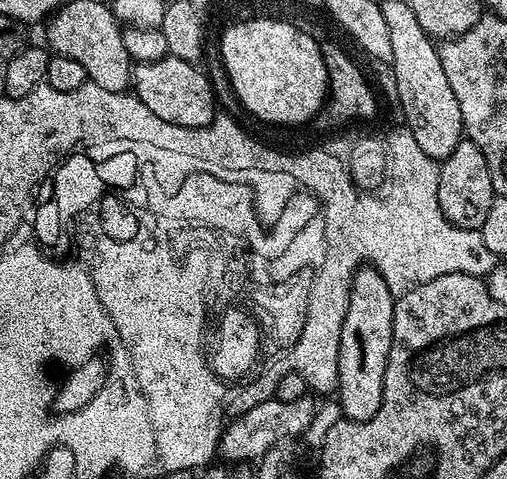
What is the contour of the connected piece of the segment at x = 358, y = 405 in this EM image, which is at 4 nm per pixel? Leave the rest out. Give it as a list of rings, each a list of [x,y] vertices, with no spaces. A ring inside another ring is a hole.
[[[371,265],[361,266],[352,276],[350,305],[342,325],[338,357],[338,396],[343,418],[366,421],[382,405],[386,361],[392,344],[392,314],[396,308],[392,290]]]

